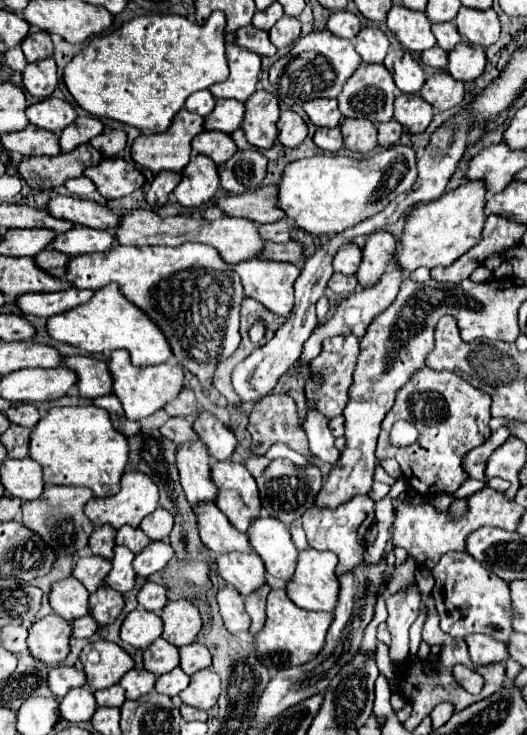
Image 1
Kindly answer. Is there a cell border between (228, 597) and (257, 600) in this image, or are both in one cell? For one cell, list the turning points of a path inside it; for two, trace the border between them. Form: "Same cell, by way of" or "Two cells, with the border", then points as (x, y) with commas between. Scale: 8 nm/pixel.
Two cells, with the border (244, 597), (245, 610), (247, 611), (247, 614), (251, 617), (251, 627), (249, 628), (247, 635)

